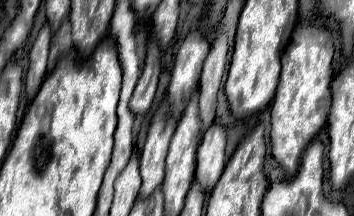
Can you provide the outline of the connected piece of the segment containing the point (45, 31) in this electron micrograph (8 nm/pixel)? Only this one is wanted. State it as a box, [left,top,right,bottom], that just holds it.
[25,24,51,100]

